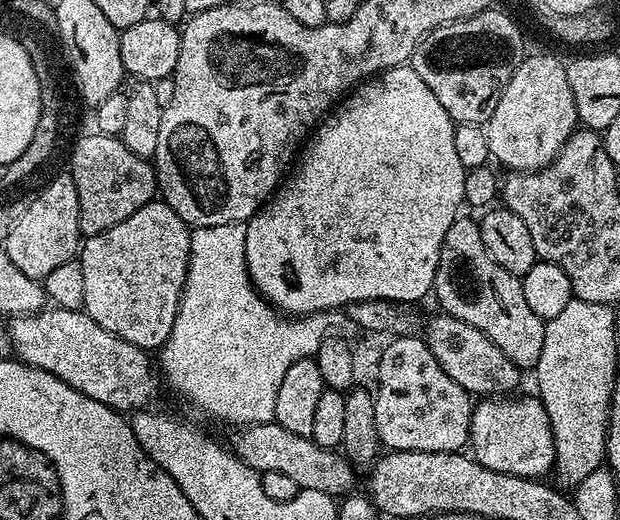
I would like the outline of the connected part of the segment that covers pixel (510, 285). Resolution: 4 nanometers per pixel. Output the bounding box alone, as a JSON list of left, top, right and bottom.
[433,216,545,371]

